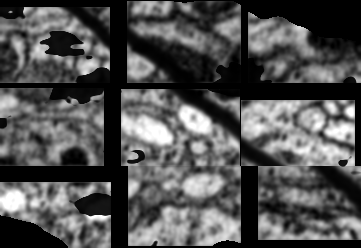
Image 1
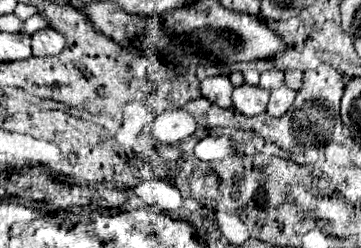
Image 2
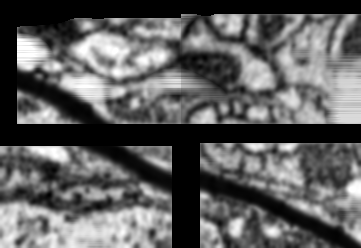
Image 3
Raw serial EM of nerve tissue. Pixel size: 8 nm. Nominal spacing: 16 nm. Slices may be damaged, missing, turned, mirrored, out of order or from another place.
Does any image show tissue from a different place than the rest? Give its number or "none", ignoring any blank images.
none

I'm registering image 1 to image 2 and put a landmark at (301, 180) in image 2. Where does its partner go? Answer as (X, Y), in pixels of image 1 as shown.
(34, 131)

